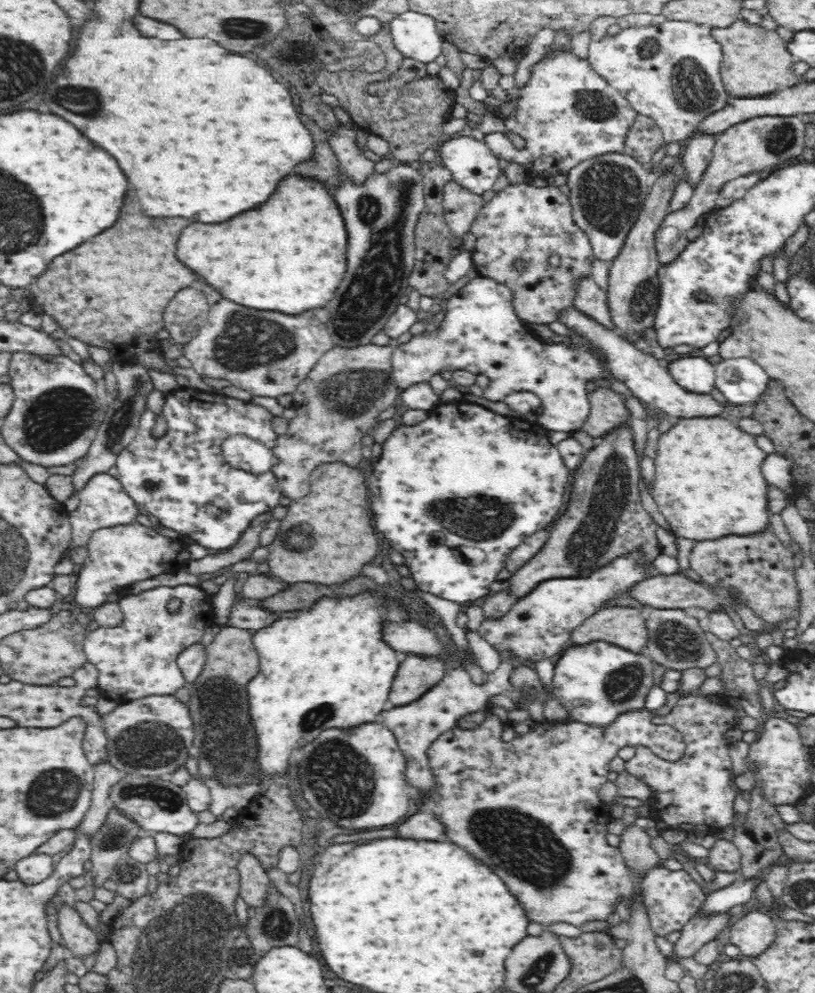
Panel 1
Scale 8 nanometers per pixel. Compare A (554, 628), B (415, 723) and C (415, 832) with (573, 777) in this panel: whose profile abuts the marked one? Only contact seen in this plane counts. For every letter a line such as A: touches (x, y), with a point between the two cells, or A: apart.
A: apart
B: touches (429, 763)
C: touches (440, 820)

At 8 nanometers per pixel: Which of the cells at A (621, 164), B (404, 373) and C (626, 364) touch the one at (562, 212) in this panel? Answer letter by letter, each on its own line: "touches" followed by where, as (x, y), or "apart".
A: touches (579, 226)
B: touches (491, 279)
C: touches (564, 311)

